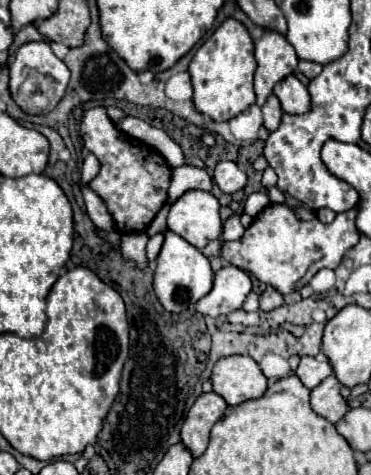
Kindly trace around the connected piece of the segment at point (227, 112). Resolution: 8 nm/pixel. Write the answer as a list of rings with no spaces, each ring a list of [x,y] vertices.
[[[226,18],[216,32],[198,48],[190,60],[188,74],[194,88],[194,108],[212,118],[214,122],[228,122],[230,118],[244,112],[248,106],[256,103],[256,94],[252,88],[252,76],[256,70],[254,60],[254,42],[242,22]]]

